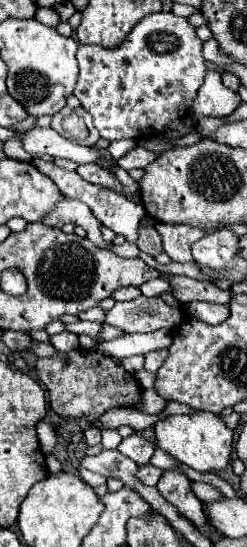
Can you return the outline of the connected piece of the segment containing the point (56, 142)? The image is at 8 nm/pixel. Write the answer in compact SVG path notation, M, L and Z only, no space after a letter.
M35 125L33 129L19 133L19 139L23 143L23 149L35 159L37 155L49 155L53 159L63 157L63 159L71 159L75 163L95 163L99 159L99 153L91 147L79 145L75 141L65 139L63 135L59 135L57 131L53 131L51 127L41 127Z

